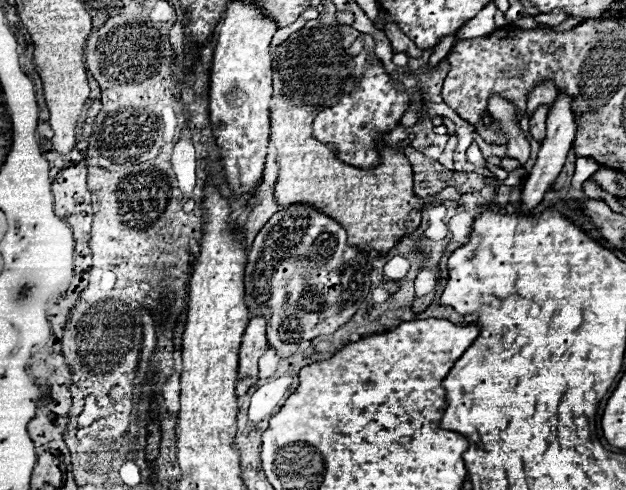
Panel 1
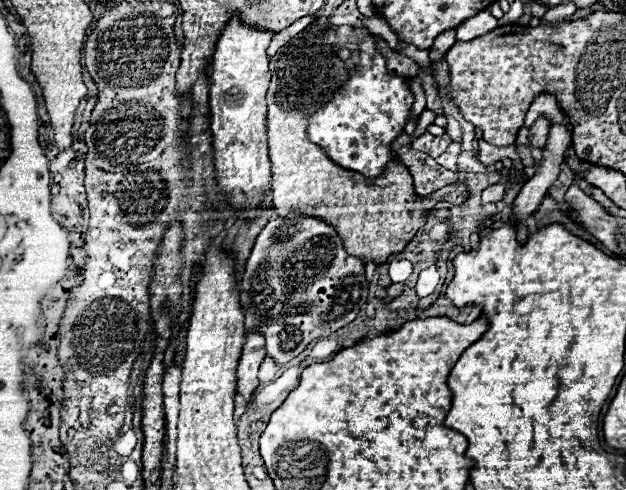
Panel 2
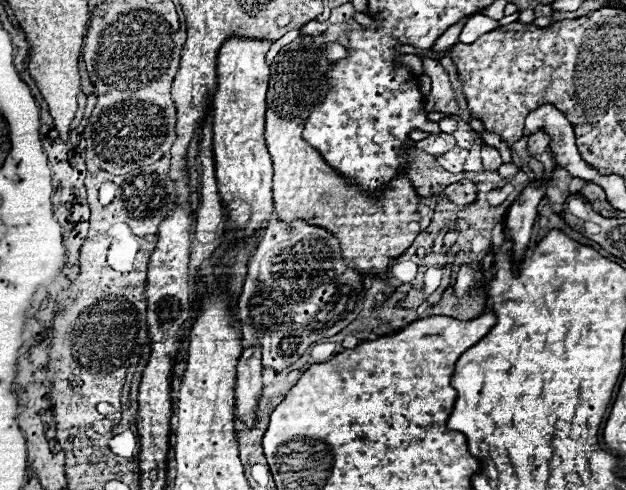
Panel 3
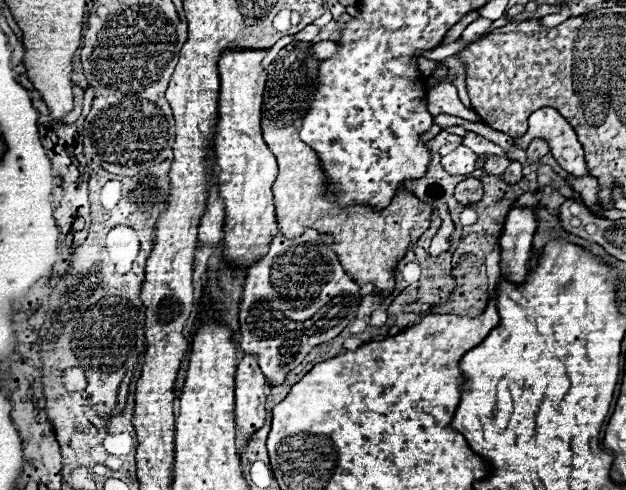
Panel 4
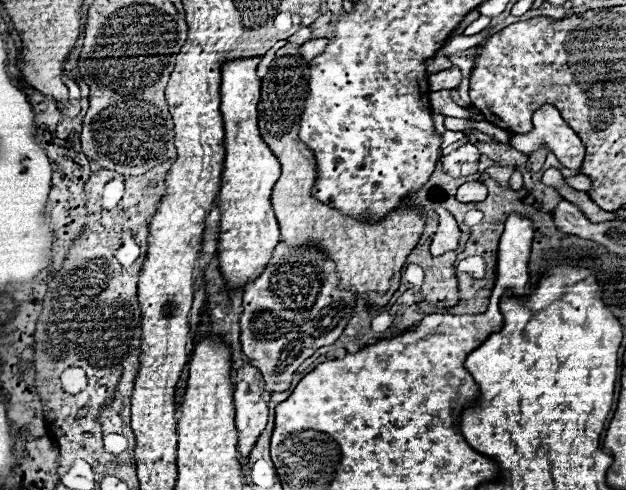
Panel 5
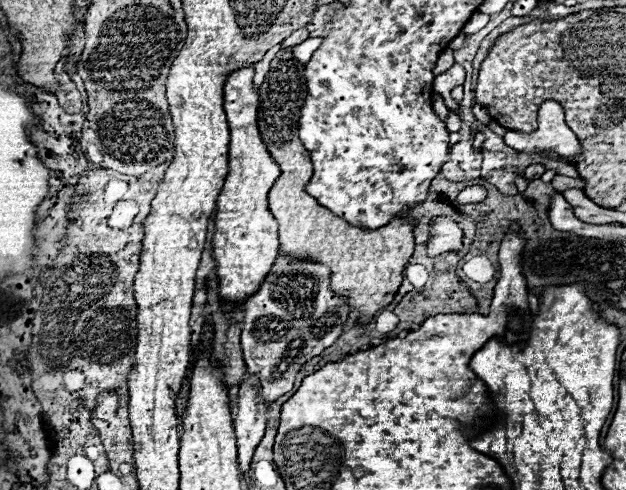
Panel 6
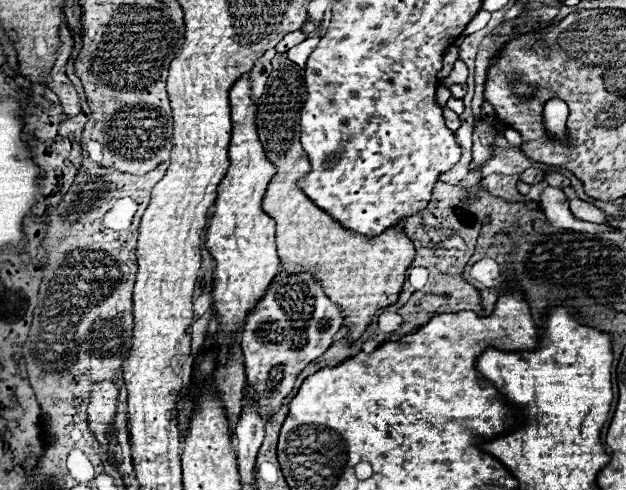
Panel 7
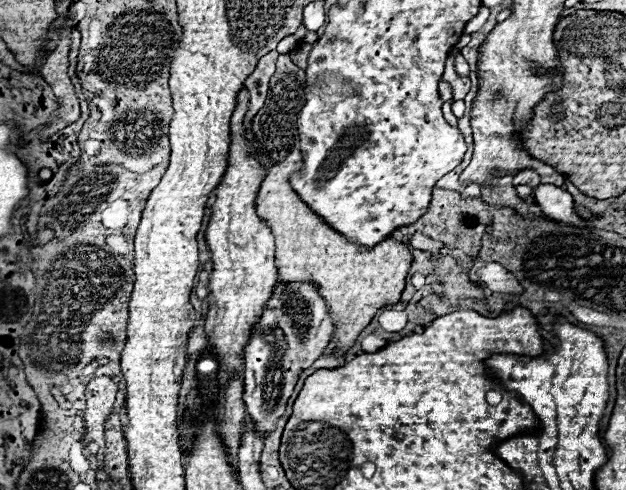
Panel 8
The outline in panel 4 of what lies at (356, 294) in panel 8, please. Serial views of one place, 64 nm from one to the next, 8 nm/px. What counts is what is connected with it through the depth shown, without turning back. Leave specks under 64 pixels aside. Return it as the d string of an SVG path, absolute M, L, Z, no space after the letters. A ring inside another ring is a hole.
M292 42L278 52L278 58L268 66L268 82L262 104L262 130L264 140L278 162L278 178L272 186L276 220L280 232L288 238L296 238L304 228L316 228L334 238L334 250L344 270L358 280L360 286L372 282L382 296L394 290L394 268L398 260L416 244L416 240L430 226L432 206L418 200L406 190L406 184L398 188L390 206L374 210L364 204L342 208L330 196L326 198L326 172L318 154L298 138L300 124L312 104L316 92L316 72L320 60L310 56L312 42Z

